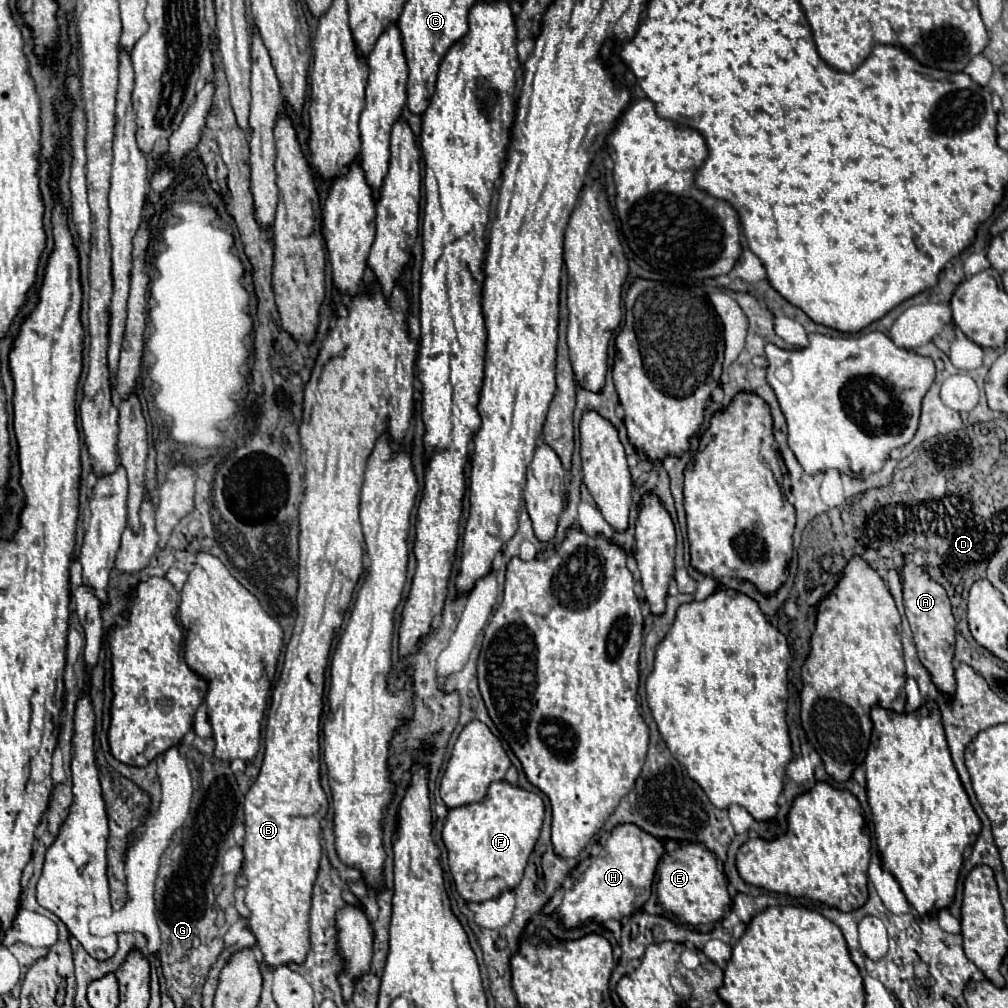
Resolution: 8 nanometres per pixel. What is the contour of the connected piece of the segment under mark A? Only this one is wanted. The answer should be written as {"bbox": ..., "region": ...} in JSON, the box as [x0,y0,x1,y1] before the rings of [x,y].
{"bbox":[901,556,955,698],"region":[[[907,556],[905,566],[901,568],[903,580],[903,598],[905,598],[905,614],[909,626],[913,630],[915,646],[921,664],[929,672],[933,684],[941,690],[941,694],[953,698],[955,694],[955,676],[953,676],[953,652],[955,652],[955,618],[951,614],[951,602],[947,592],[941,584],[933,582],[921,566],[911,562],[913,558]]]}

